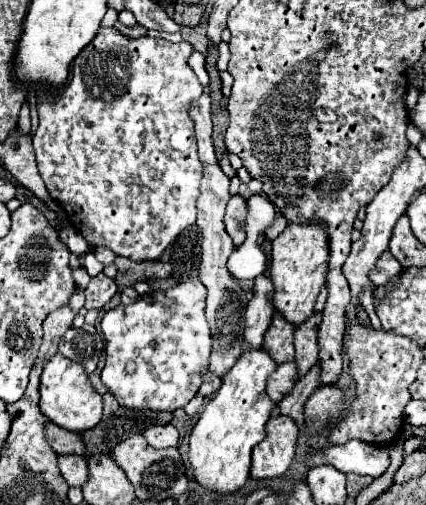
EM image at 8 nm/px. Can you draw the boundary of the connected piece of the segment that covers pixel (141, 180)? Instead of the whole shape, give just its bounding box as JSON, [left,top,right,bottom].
[33,27,203,261]

